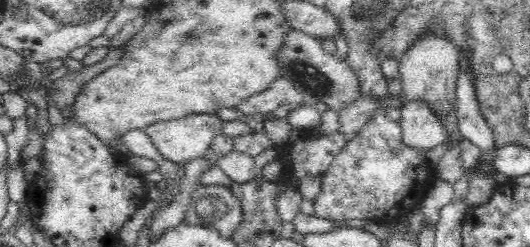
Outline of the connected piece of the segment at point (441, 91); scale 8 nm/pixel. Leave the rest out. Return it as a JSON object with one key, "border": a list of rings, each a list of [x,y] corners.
{"border":[[[423,33],[400,58],[398,76],[407,100],[421,99],[437,113],[443,122],[450,110],[456,109],[456,82],[458,79],[459,50],[453,39],[435,33]]]}

